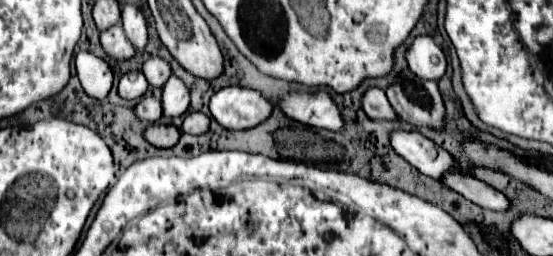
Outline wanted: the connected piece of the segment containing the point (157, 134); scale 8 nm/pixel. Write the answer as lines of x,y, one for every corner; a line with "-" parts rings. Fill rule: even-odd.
150,124
146,130
144,130
144,138
152,144
152,146
158,146
158,148
172,148
178,138
180,138
180,130
172,124

